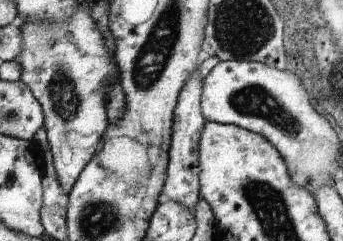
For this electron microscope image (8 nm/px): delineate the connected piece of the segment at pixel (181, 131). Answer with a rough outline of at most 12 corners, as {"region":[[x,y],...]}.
{"region":[[195,69],[179,94],[165,201],[192,212],[201,198],[207,122]]}

